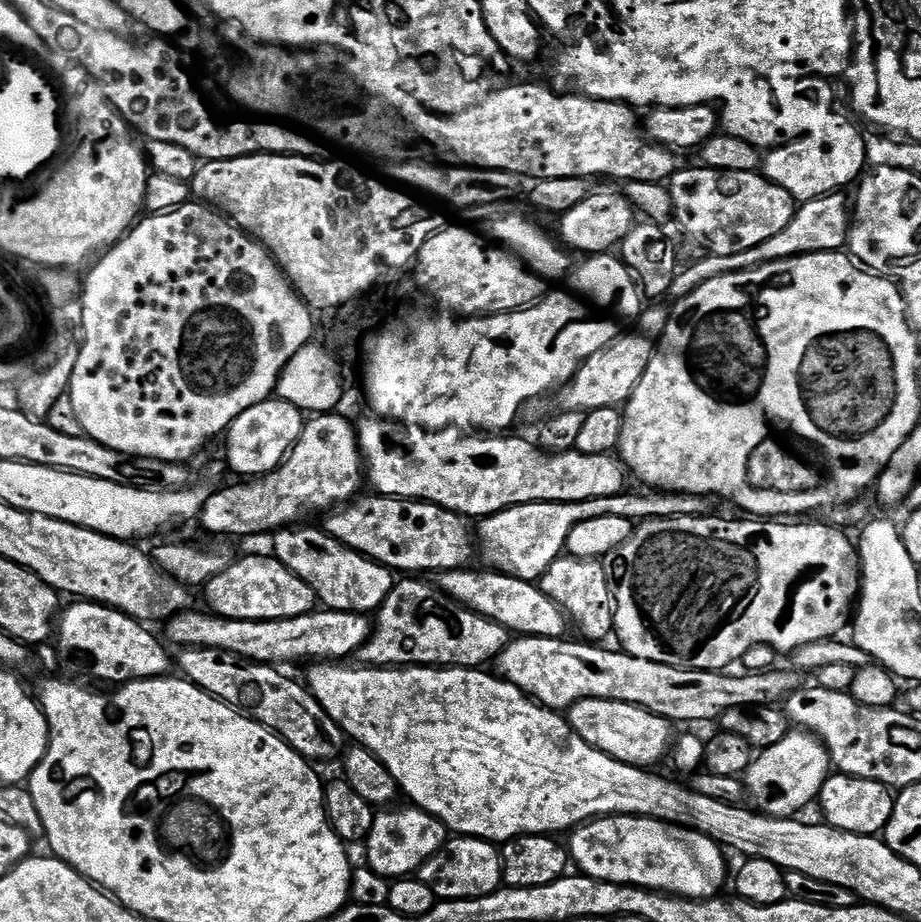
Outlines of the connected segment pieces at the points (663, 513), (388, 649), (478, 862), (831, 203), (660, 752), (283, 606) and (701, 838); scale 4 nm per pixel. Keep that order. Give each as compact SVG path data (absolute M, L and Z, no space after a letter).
M623 492L618 495L610 495L606 498L596 498L583 500L580 503L522 503L518 506L508 507L504 511L500 511L496 515L483 517L479 521L479 528L476 528L476 536L478 546L482 548L482 552L487 560L487 565L494 567L497 571L504 572L508 576L520 578L523 581L537 583L541 577L547 572L551 564L554 563L563 552L567 549L567 542L570 530L578 522L588 521L590 518L600 517L622 517L633 522L639 522L648 519L660 519L662 517L674 516L709 516L715 512L715 515L720 516L726 521L743 520L746 514L737 509L730 502L717 503L717 508L712 508L713 501L709 497L691 496L688 493L665 493L654 492L642 496L640 494L630 494Z
M400 578L375 613L372 637L360 647L361 665L374 668L435 666L479 668L495 661L510 642L508 629L467 608L424 578Z
M473 836L449 839L438 854L431 856L420 867L418 879L434 890L437 901L482 898L501 887L501 849L493 841L475 840Z
M843 191L832 192L828 196L819 196L813 200L805 200L797 207L792 221L778 230L774 238L766 238L758 246L750 250L742 250L738 254L725 256L701 255L701 260L688 264L677 271L674 282L670 282L668 296L679 298L689 296L695 288L702 286L702 282L710 282L710 278L718 278L722 274L741 272L746 268L757 268L760 264L769 264L775 260L785 260L795 256L804 256L807 252L835 252L843 249L848 242L850 227L850 204L844 201Z
M579 700L567 709L566 719L587 744L602 750L610 758L621 760L624 764L635 764L638 768L656 766L652 764L658 763L663 756L665 759L674 743L673 721L626 702Z
M275 555L244 556L233 559L222 574L214 574L206 585L207 607L226 620L285 620L317 611L314 590L302 582Z
M601 816L595 820L589 820L586 824L581 824L580 827L571 829L570 837L572 841L567 841L566 847L570 853L570 860L573 865L576 864L583 875L589 876L592 879L600 879L602 882L614 882L615 884L629 884L635 888L649 888L652 892L662 892L671 894L677 898L687 898L689 900L710 900L717 895L716 892L724 884L724 879L729 879L730 868L724 865L725 849L716 841L711 840L709 836L704 836L701 832L691 832L688 828L680 828L677 824L667 824L661 820L652 820L649 816Z

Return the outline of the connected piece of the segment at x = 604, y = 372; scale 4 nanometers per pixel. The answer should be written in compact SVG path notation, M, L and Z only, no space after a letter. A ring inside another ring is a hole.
M648 308L641 311L634 327L636 332L625 331L616 337L616 341L591 356L576 375L559 389L560 408L578 413L590 413L596 408L617 408L627 405L632 391L638 386L646 366L650 366L658 341L664 335L670 312L665 308Z

